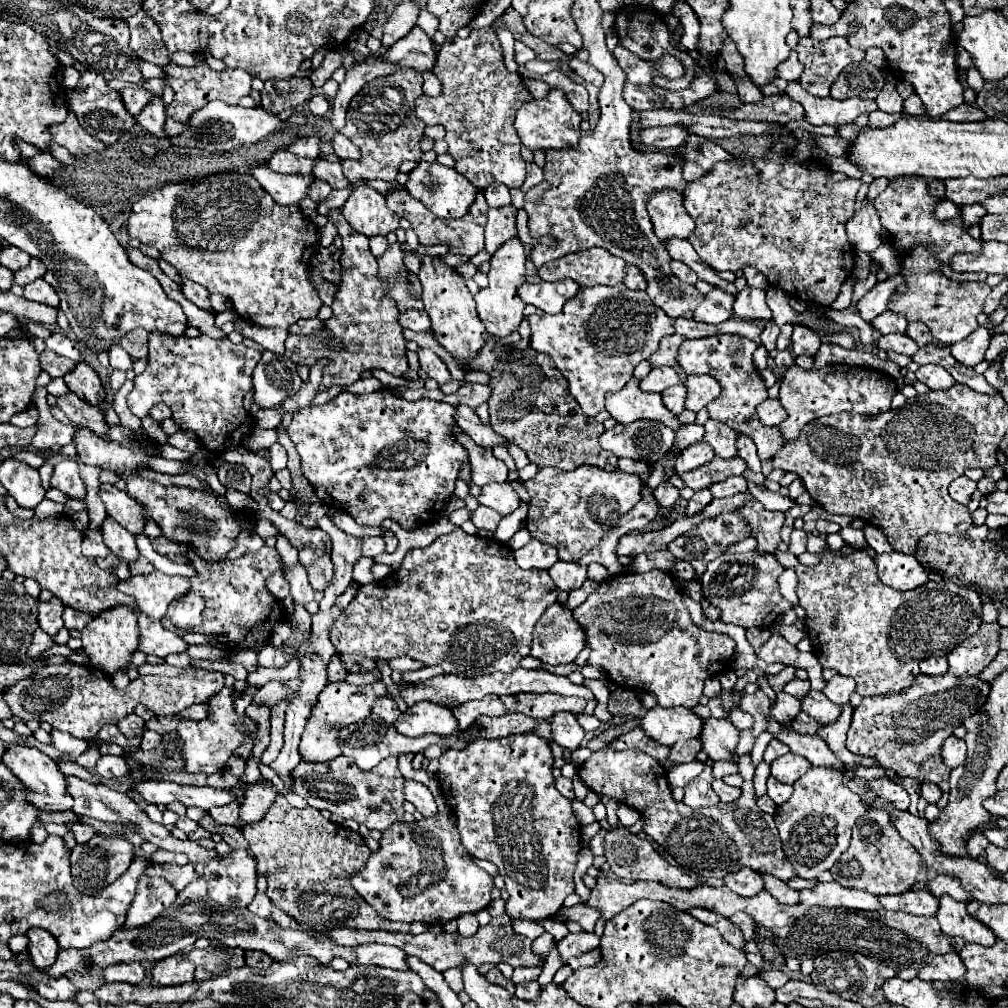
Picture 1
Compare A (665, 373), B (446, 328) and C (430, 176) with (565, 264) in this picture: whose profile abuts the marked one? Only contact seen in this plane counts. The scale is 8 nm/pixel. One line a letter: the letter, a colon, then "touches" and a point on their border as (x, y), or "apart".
A: apart
B: apart
C: apart

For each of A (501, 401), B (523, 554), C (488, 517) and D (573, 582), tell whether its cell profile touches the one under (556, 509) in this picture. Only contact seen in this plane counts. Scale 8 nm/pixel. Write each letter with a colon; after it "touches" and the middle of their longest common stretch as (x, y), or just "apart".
A: touches (577, 467)
B: touches (548, 544)
C: apart
D: touches (567, 561)

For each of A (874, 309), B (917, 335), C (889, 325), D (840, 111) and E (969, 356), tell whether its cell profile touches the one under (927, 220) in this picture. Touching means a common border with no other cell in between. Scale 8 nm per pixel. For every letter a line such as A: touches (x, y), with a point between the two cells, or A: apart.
A: touches (891, 296)
B: touches (930, 332)
C: touches (899, 314)
D: apart
E: touches (965, 336)

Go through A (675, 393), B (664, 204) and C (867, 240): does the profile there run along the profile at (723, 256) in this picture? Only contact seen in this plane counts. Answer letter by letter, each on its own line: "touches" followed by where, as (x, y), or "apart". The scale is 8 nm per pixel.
A: apart
B: touches (688, 214)
C: touches (846, 233)

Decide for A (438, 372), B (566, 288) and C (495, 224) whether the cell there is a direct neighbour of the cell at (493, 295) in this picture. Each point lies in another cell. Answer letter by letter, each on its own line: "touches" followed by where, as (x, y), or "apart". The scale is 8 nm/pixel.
A: apart
B: touches (519, 295)
C: touches (503, 244)

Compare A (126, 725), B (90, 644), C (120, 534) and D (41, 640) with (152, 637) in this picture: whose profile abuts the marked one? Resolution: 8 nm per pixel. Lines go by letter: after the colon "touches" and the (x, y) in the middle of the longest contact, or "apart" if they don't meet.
A: apart
B: touches (138, 631)
C: apart
D: apart

